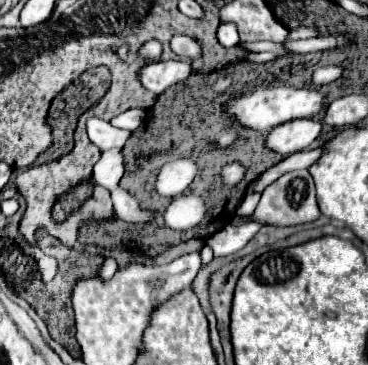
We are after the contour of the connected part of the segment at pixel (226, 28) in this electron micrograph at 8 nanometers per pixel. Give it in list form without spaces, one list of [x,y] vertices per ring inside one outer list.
[[[221,23],[217,37],[219,37],[219,43],[227,49],[237,47],[237,43],[239,43],[239,35],[237,35],[237,29],[235,29],[233,23]]]

